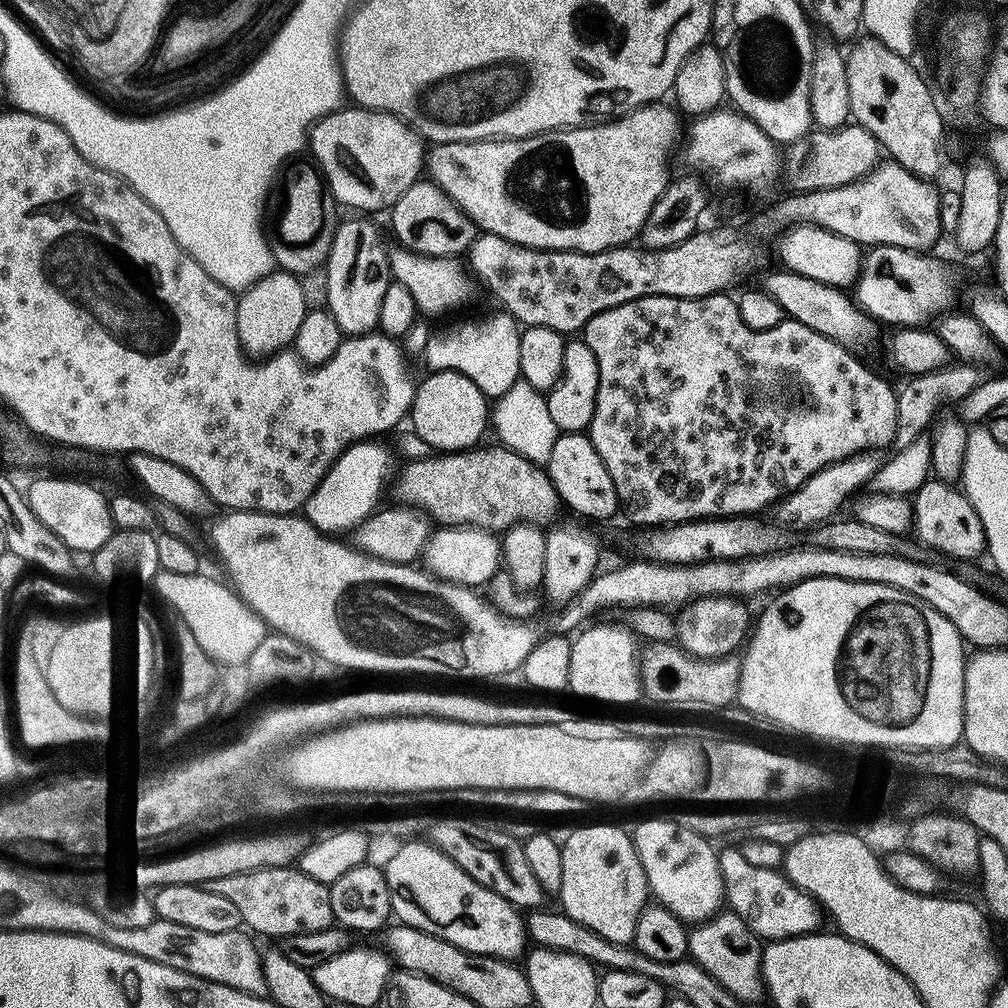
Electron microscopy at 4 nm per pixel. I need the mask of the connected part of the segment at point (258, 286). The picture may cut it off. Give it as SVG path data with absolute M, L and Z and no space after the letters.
M283 270L267 272L258 282L243 289L236 302L236 333L240 347L252 358L267 358L283 352L295 341L302 318L310 311L301 277Z

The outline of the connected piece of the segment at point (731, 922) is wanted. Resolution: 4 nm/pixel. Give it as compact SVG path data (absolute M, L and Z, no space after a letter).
M722 910L703 924L695 925L689 931L688 950L711 977L745 1004L756 1002L765 995L761 978L761 954L763 945L739 915L731 910Z

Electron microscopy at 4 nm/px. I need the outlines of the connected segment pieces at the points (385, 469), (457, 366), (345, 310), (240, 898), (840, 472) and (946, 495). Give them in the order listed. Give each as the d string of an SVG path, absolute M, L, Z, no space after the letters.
M369 438L359 444L350 445L332 463L332 467L320 480L320 485L313 490L302 512L320 532L344 534L340 532L346 531L347 528L348 531L355 529L357 524L377 511L381 503L380 495L384 492L384 483L392 472L392 456L382 445L376 443L380 442Z
M497 312L482 320L460 322L448 328L435 329L429 336L422 355L429 371L458 372L470 378L483 395L490 400L500 397L521 377L519 321L505 312Z
M356 218L360 220L341 219L332 236L330 254L326 261L328 272L328 304L326 311L338 322L340 331L345 337L366 336L378 328L378 314L382 310L382 297L386 294L386 286L394 283L390 262L388 261L389 245L384 245L384 236L372 218Z
M296 866L262 868L256 872L234 874L233 877L212 880L206 886L212 892L222 894L222 898L230 898L230 902L234 902L234 906L246 914L247 927L253 933L287 938L303 932L326 930L334 924L331 887L310 878Z
M860 453L850 456L838 463L830 465L812 475L806 483L804 483L798 491L794 491L777 505L778 511L777 521L786 528L792 526L796 530L810 530L815 526L829 521L837 515L836 510L843 504L852 492L858 487L864 487L871 483L874 474L881 468L881 459L877 459L877 455L869 453Z
M930 478L914 493L912 501L912 528L915 539L926 547L949 556L952 560L976 560L985 555L988 539L982 526L982 518L974 510L959 487Z

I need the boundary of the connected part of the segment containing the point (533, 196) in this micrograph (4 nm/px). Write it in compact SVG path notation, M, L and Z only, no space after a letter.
M657 102L636 108L624 116L617 116L603 122L593 122L582 128L559 128L557 132L543 132L537 136L527 136L517 140L467 140L449 144L432 144L426 152L426 172L432 183L437 184L451 200L472 219L481 233L491 234L509 240L511 244L537 250L559 250L562 252L604 252L608 248L622 248L633 243L641 235L644 223L650 218L653 206L670 183L668 159L682 140L681 117L675 107L667 108L667 103Z

